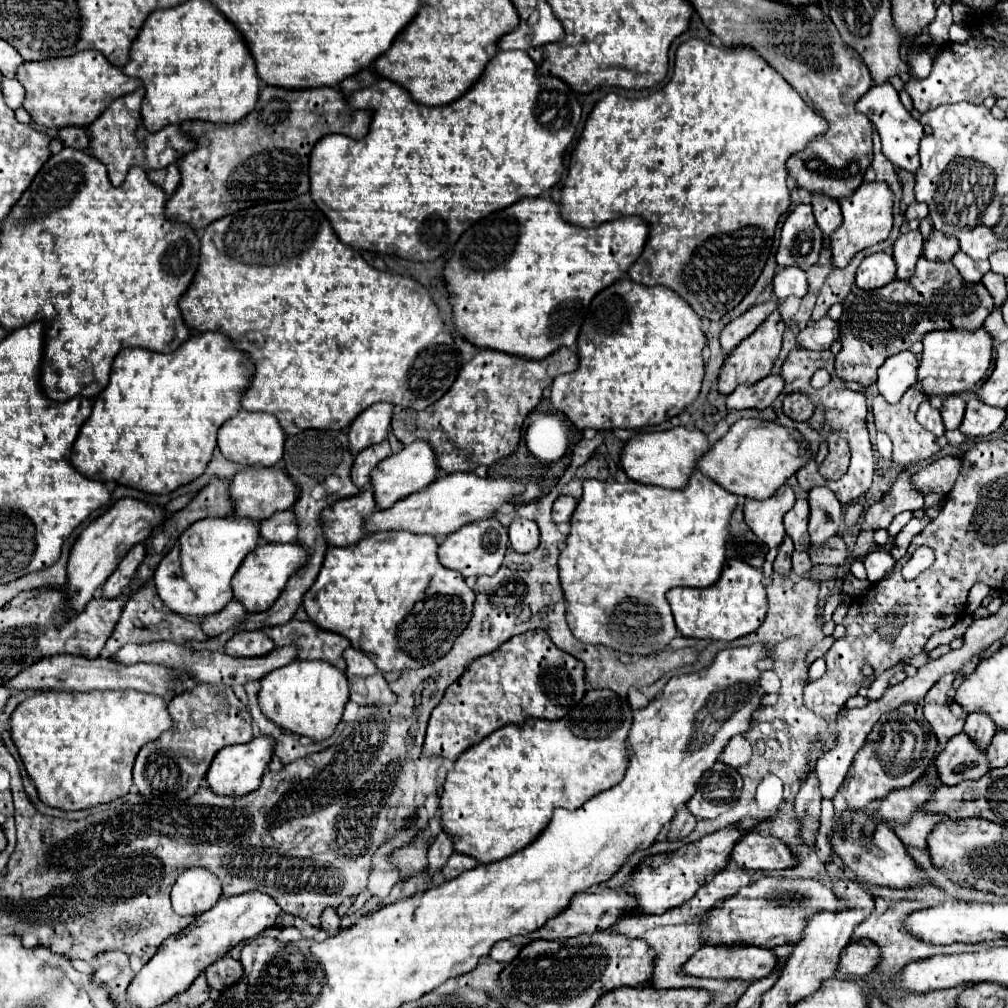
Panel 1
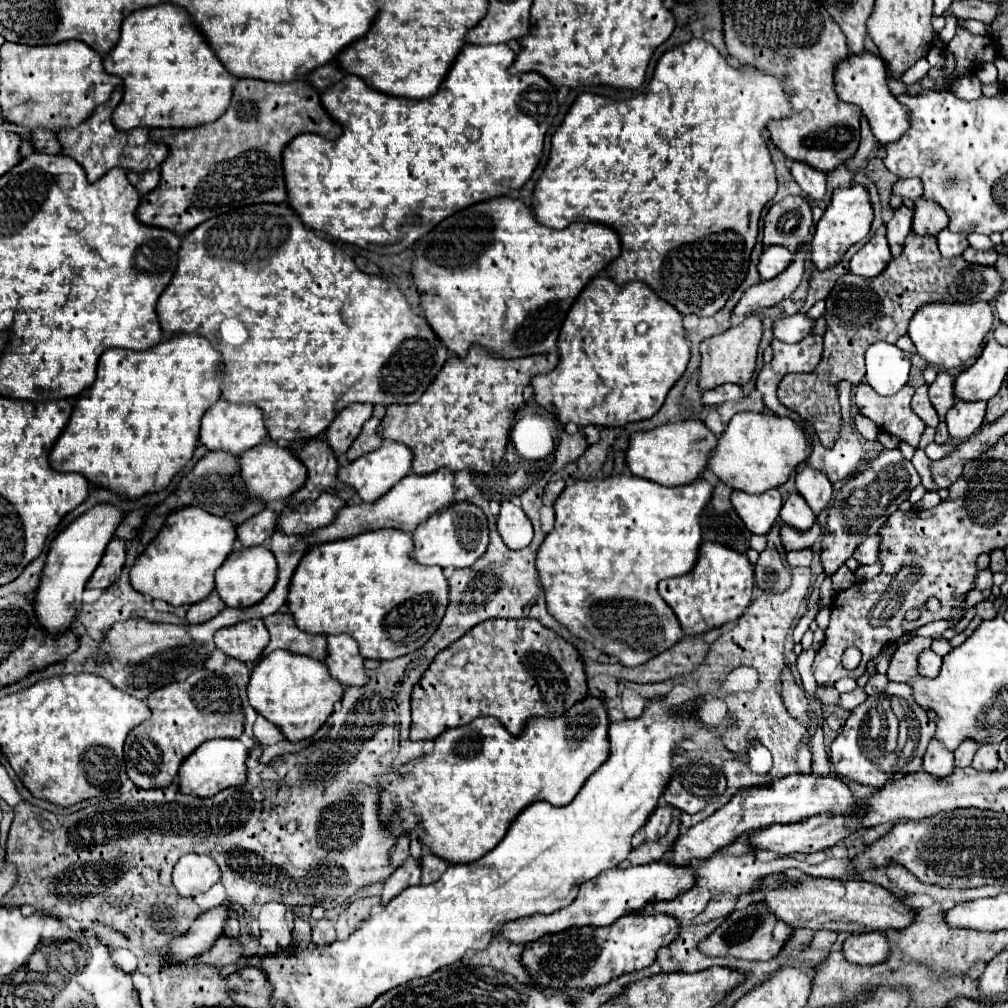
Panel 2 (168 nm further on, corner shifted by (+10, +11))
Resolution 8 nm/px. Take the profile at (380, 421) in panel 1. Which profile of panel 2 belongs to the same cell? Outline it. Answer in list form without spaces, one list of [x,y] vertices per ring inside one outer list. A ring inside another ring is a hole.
[[[350,404],[346,406],[326,430],[326,438],[334,454],[340,458],[348,452],[348,446],[356,440],[362,430],[362,424],[372,416],[372,406]]]

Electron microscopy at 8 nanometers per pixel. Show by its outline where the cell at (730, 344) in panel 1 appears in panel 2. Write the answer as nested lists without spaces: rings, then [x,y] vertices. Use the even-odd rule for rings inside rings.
[[[804,242],[798,252],[794,254],[790,266],[778,274],[774,280],[768,280],[768,282],[760,282],[756,286],[750,286],[742,300],[736,304],[734,312],[732,312],[732,318],[744,318],[744,316],[750,316],[752,312],[760,312],[764,308],[770,308],[782,300],[786,300],[800,284],[802,280],[802,274],[804,274],[804,260],[806,260],[806,246],[808,242]]]

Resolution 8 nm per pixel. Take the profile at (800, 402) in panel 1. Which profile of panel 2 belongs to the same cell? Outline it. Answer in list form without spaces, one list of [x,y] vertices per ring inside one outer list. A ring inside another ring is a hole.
[[[914,232],[908,234],[904,242],[904,250],[898,258],[892,258],[886,270],[874,278],[862,278],[854,274],[844,274],[830,296],[826,298],[826,334],[824,334],[824,354],[820,364],[812,374],[786,374],[786,378],[778,386],[778,400],[798,412],[804,420],[808,420],[816,432],[820,442],[830,448],[834,446],[840,430],[840,404],[836,386],[842,380],[848,380],[852,384],[860,384],[864,380],[864,352],[870,344],[884,340],[890,344],[896,344],[900,336],[908,332],[908,322],[914,316],[914,312],[930,302],[990,302],[1002,288],[1002,276],[998,274],[996,266],[980,266],[980,264],[968,264],[962,256],[958,258],[942,258],[936,246],[934,236],[918,236]]]

